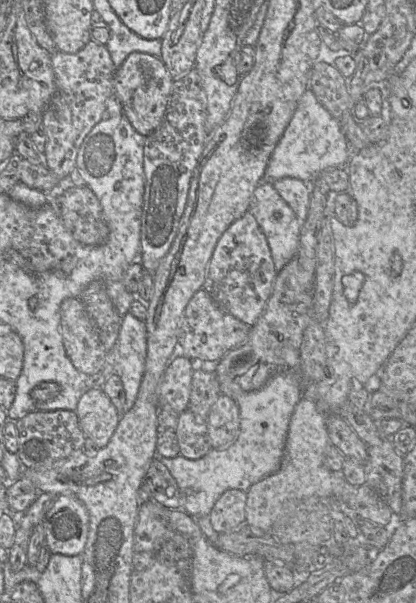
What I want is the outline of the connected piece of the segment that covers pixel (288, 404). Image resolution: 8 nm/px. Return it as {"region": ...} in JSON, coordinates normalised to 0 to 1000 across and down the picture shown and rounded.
{"region":[[[678,612],[618,647],[563,648],[538,638],[529,648],[563,662],[575,675],[577,706],[565,730],[538,743],[507,743],[493,756],[471,763],[438,755],[421,760],[382,758],[428,804],[433,846],[469,861],[502,856],[519,831],[543,813],[594,816],[608,803],[671,779],[697,693],[728,653],[728,637],[721,612]]]}

